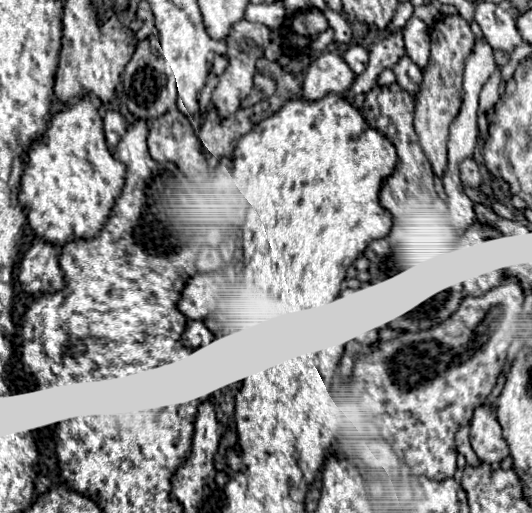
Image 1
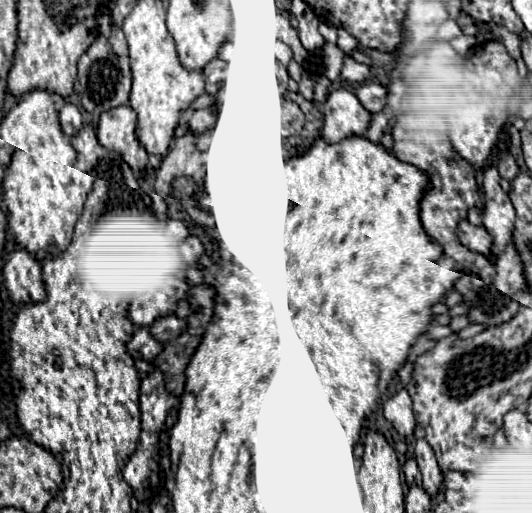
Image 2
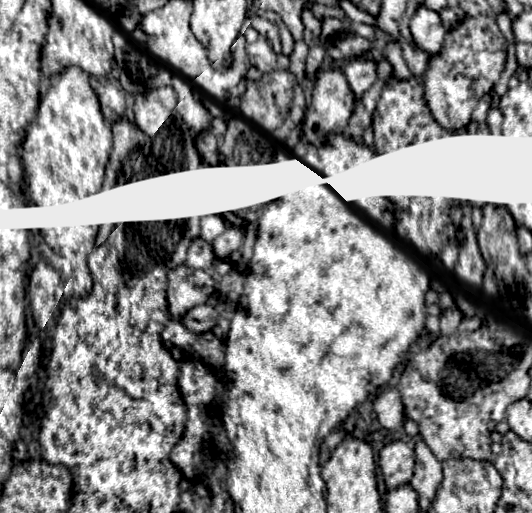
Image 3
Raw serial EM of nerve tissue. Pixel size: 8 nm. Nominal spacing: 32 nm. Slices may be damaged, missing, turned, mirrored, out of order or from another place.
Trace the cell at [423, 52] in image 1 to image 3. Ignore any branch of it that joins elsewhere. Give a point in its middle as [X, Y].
[428, 31]

